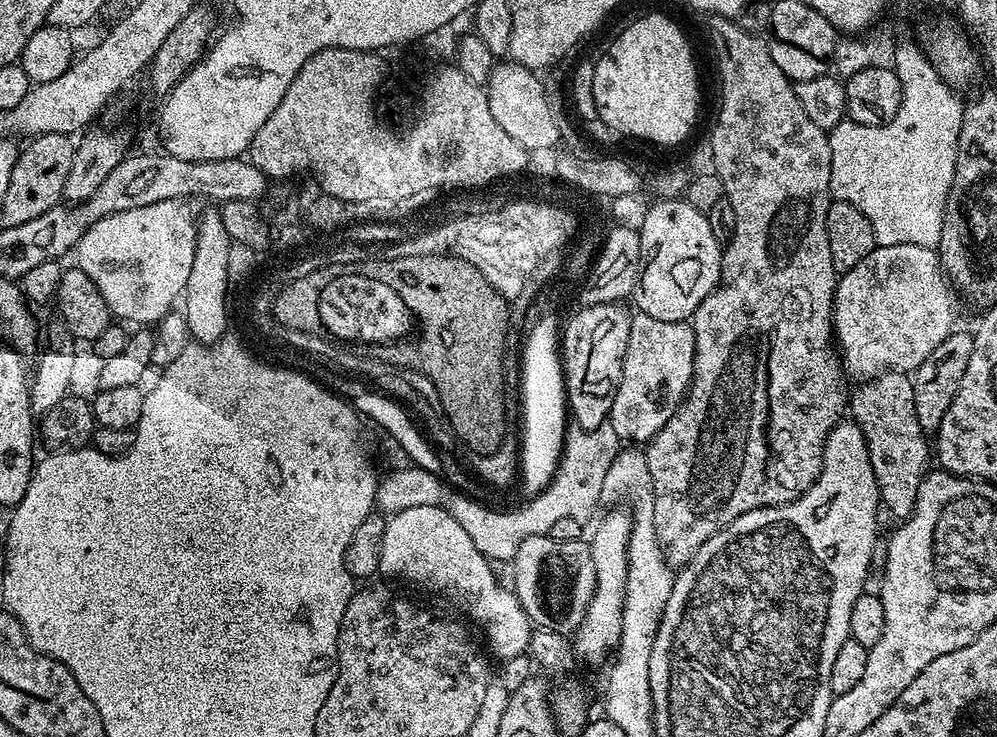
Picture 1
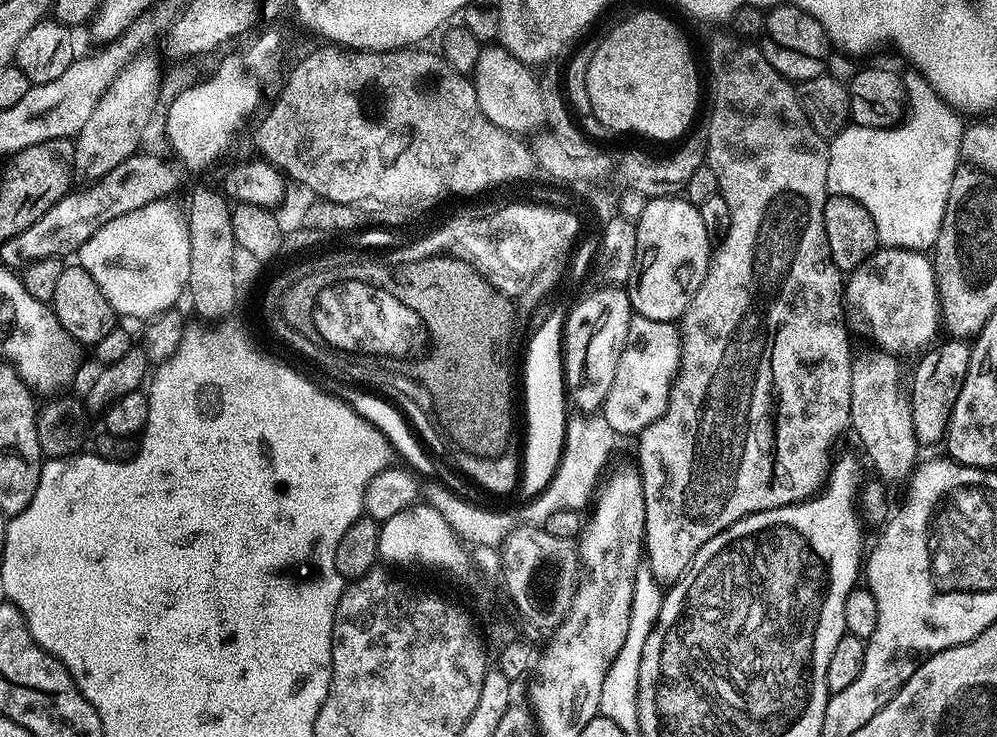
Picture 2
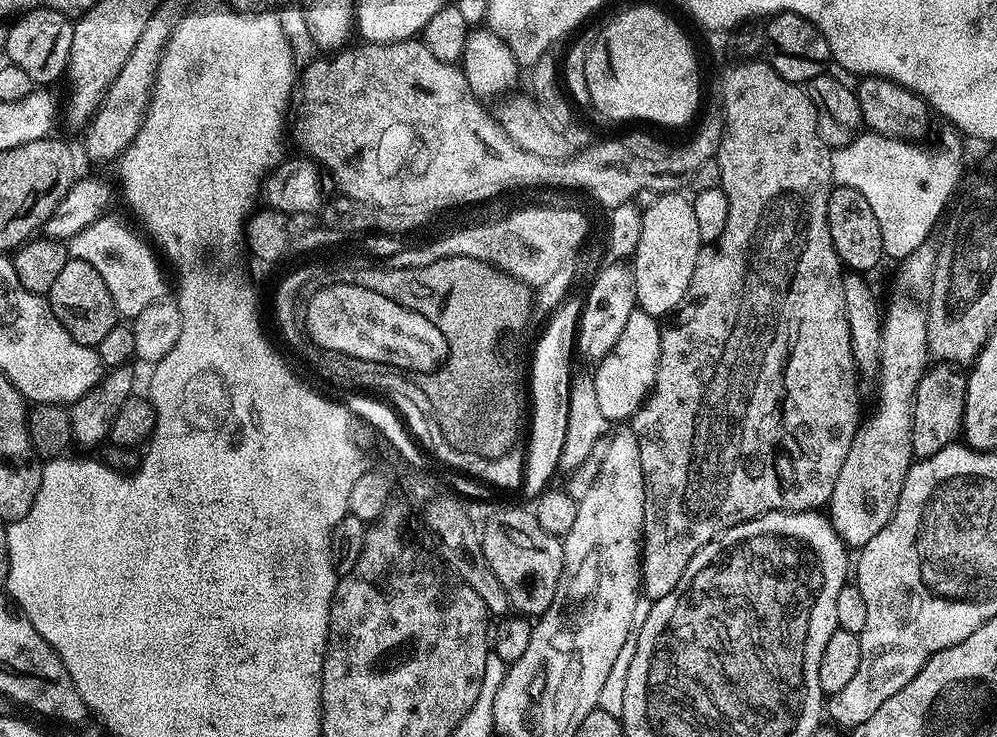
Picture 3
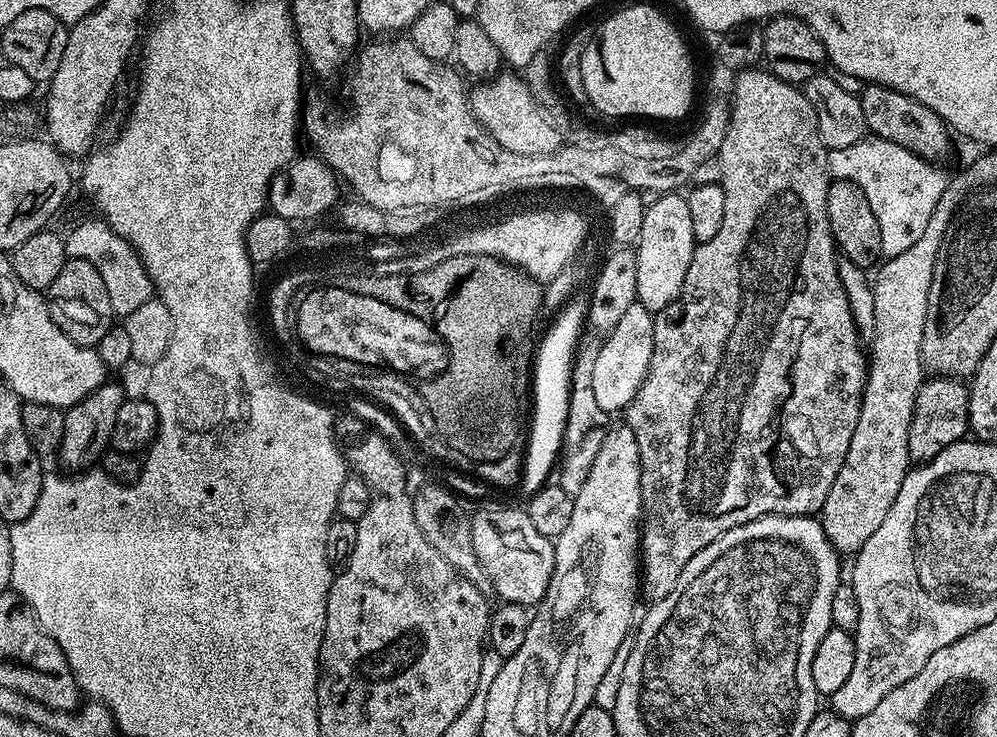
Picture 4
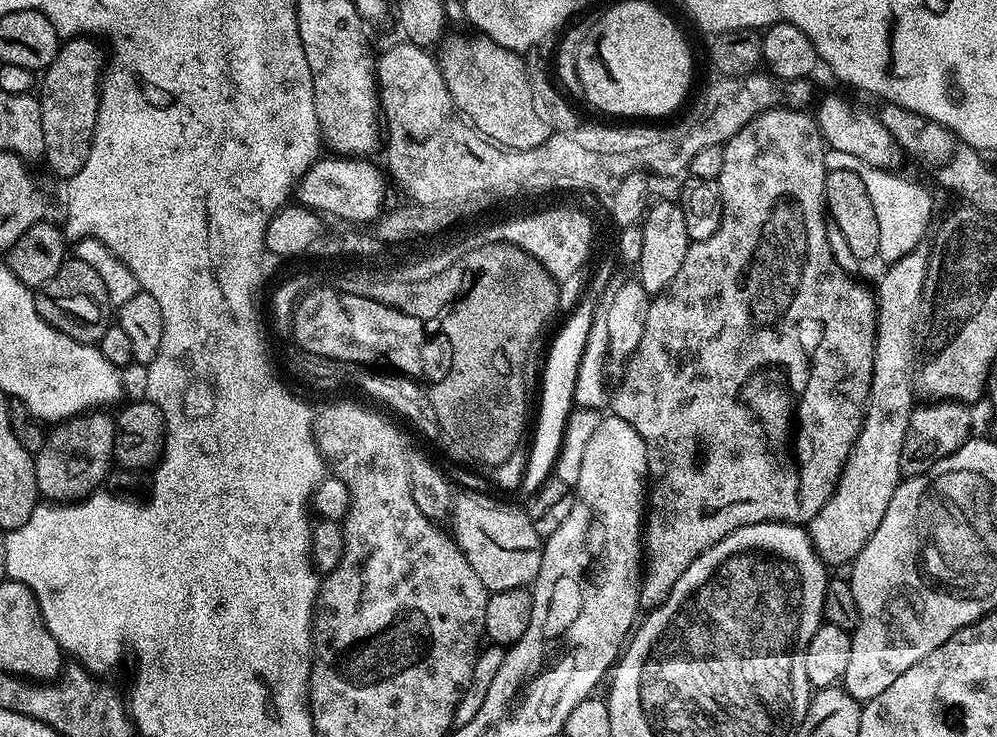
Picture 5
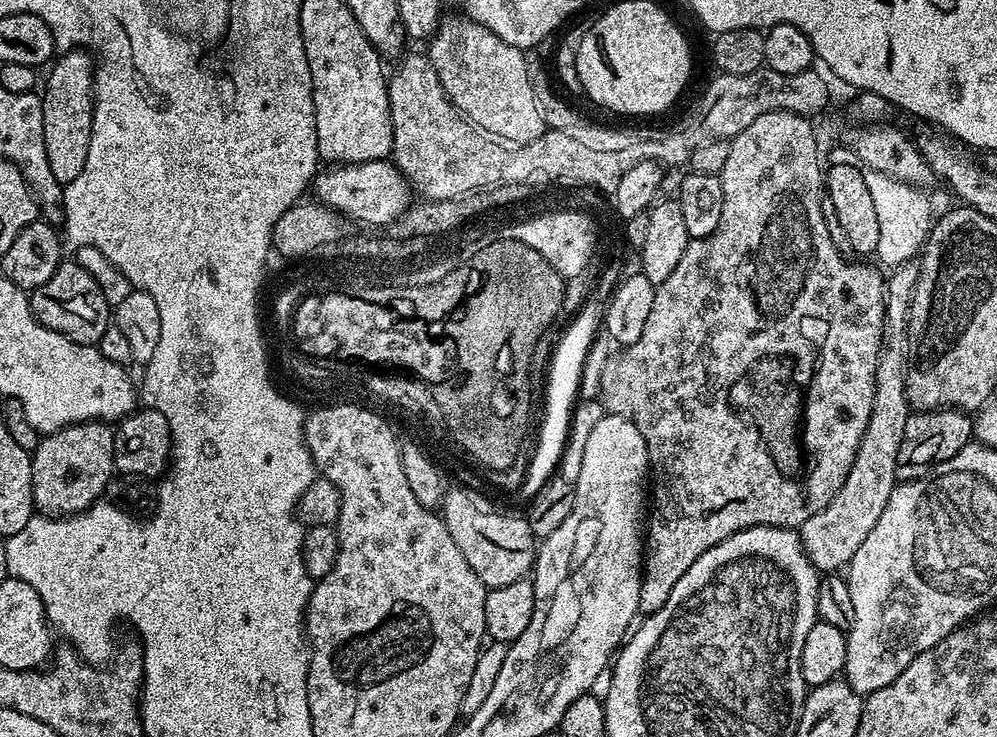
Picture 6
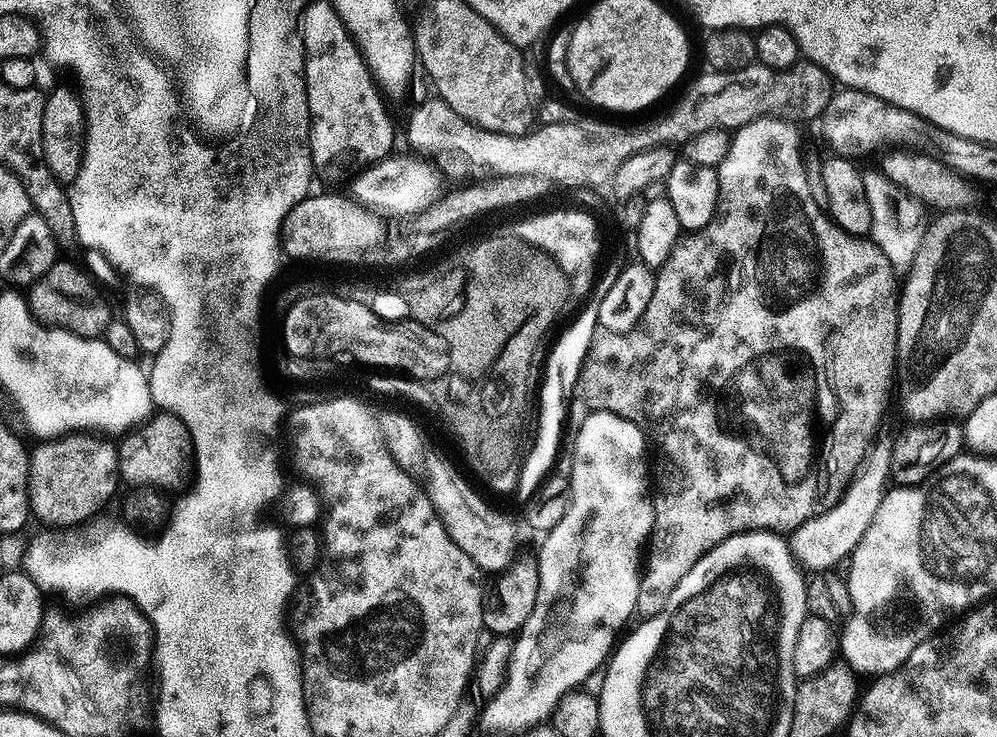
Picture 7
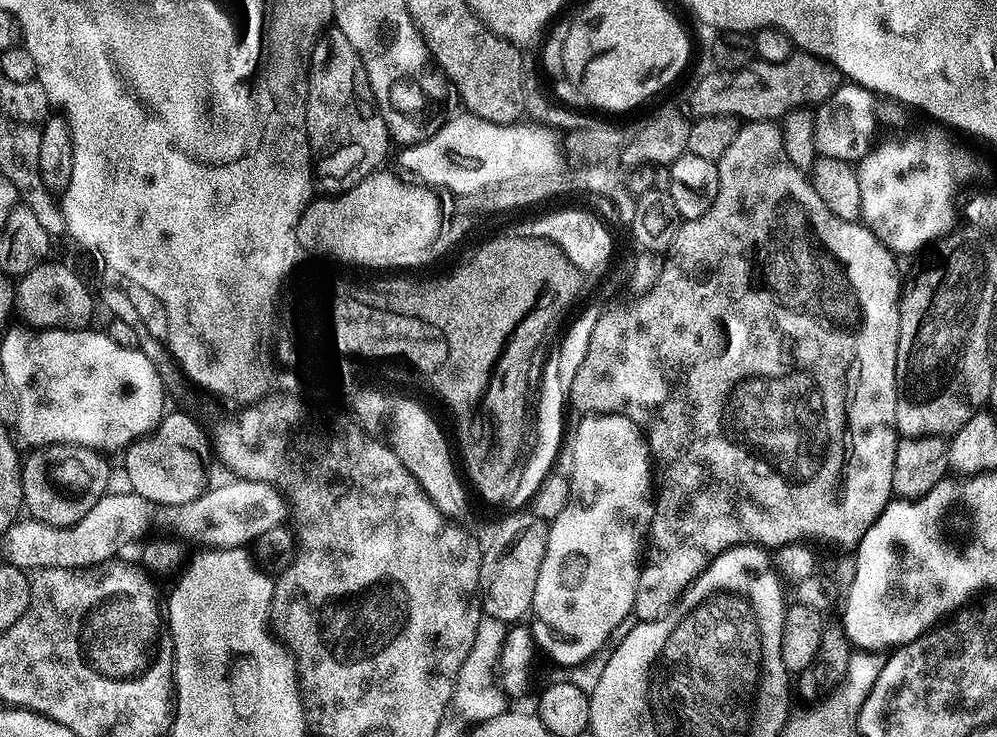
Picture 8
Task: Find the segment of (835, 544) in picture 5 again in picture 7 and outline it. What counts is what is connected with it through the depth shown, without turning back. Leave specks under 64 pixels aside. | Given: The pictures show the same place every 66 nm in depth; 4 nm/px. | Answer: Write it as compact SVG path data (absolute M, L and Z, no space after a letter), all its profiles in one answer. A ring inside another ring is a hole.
M873 447L860 471L844 491L843 498L830 510L802 522L802 526L798 526L790 533L787 537L788 546L793 559L801 569L812 574L827 572L843 565L851 557L858 542L862 542L862 534L866 534L870 522L874 522L874 514L878 514L878 506L882 506L882 498L889 487L892 474L891 457L891 447Z

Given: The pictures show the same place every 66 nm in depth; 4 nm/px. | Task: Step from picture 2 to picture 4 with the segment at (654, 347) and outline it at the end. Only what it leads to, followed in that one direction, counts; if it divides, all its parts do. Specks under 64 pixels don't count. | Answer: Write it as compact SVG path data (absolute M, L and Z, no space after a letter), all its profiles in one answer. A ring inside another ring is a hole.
M635 302L626 310L618 326L603 341L597 361L594 363L593 384L595 400L604 412L623 413L628 403L634 398L634 394L638 394L652 361L653 319L653 313L647 312L639 302Z

